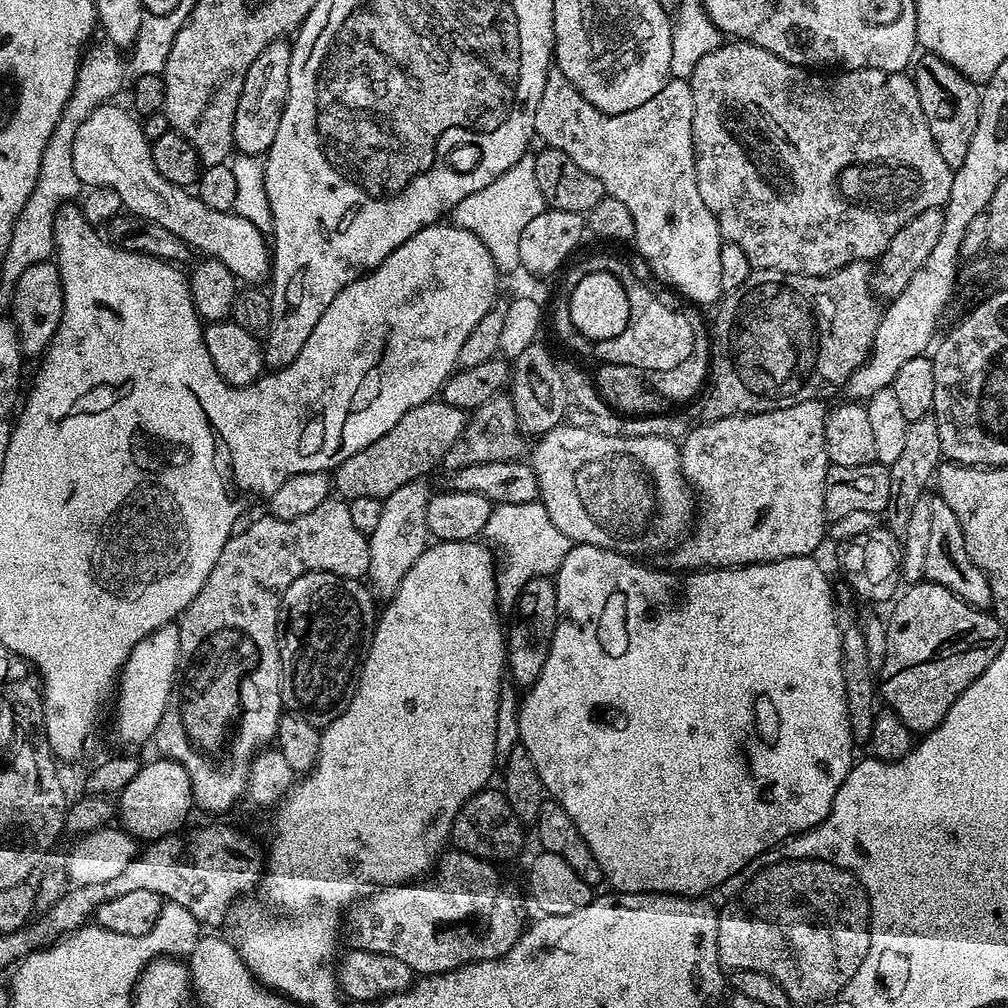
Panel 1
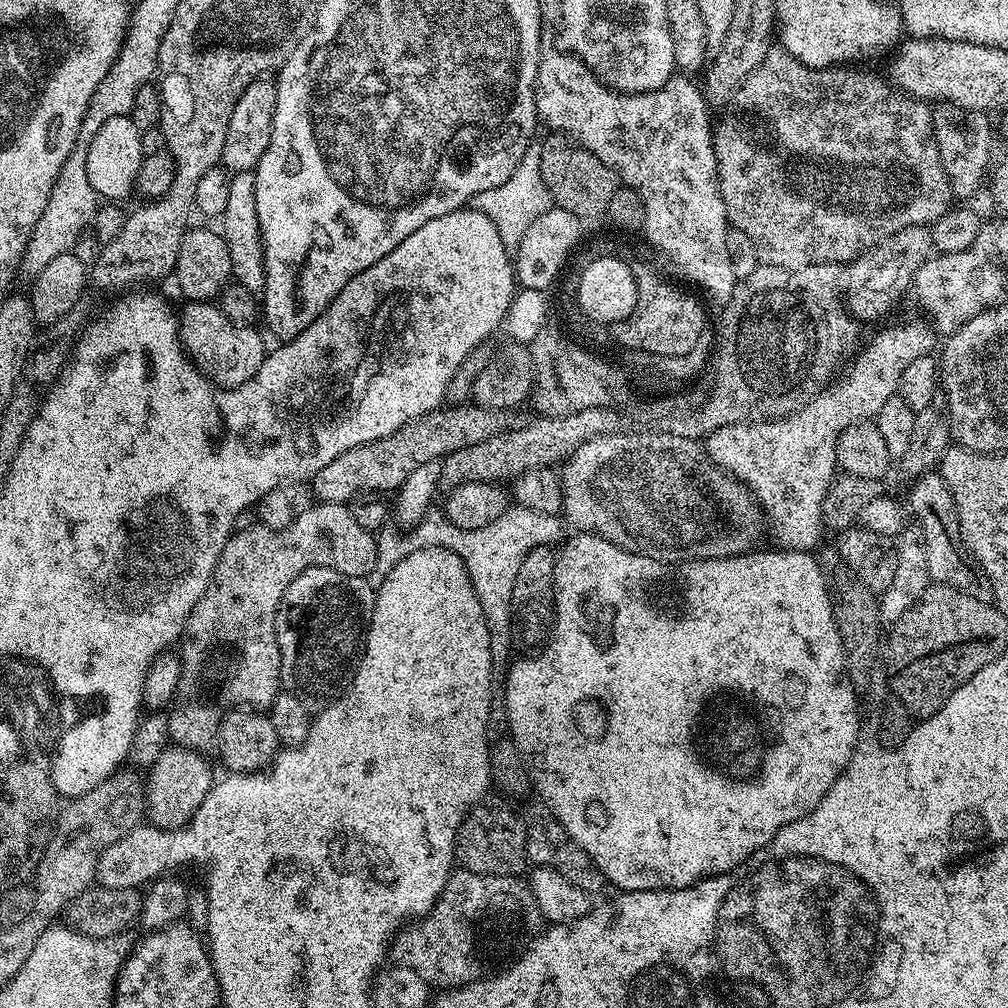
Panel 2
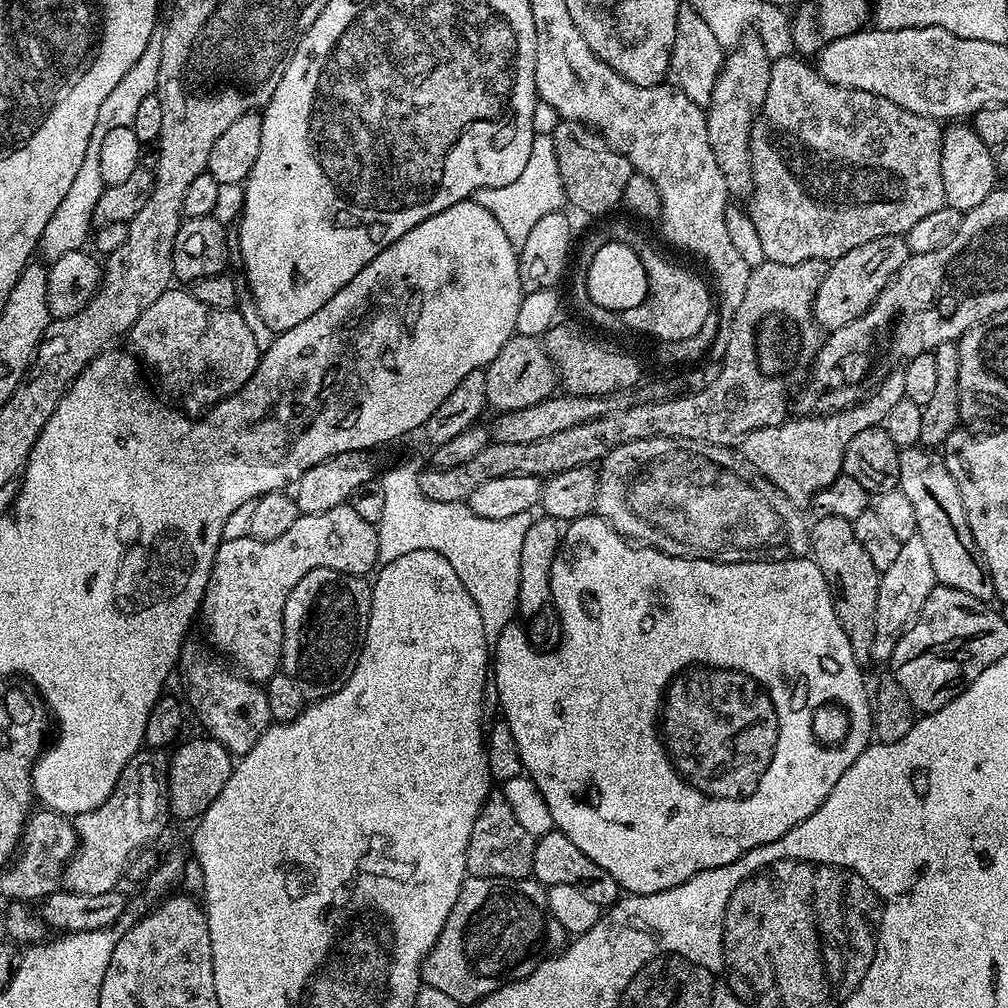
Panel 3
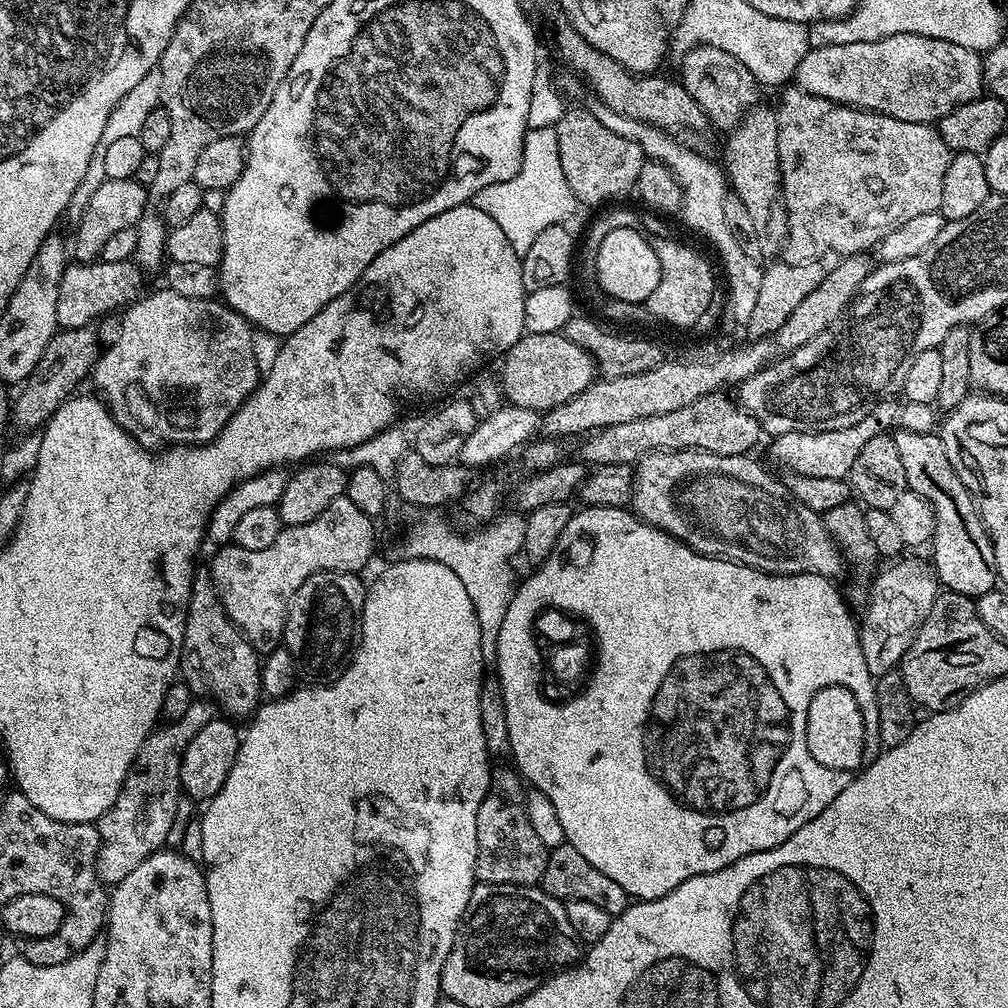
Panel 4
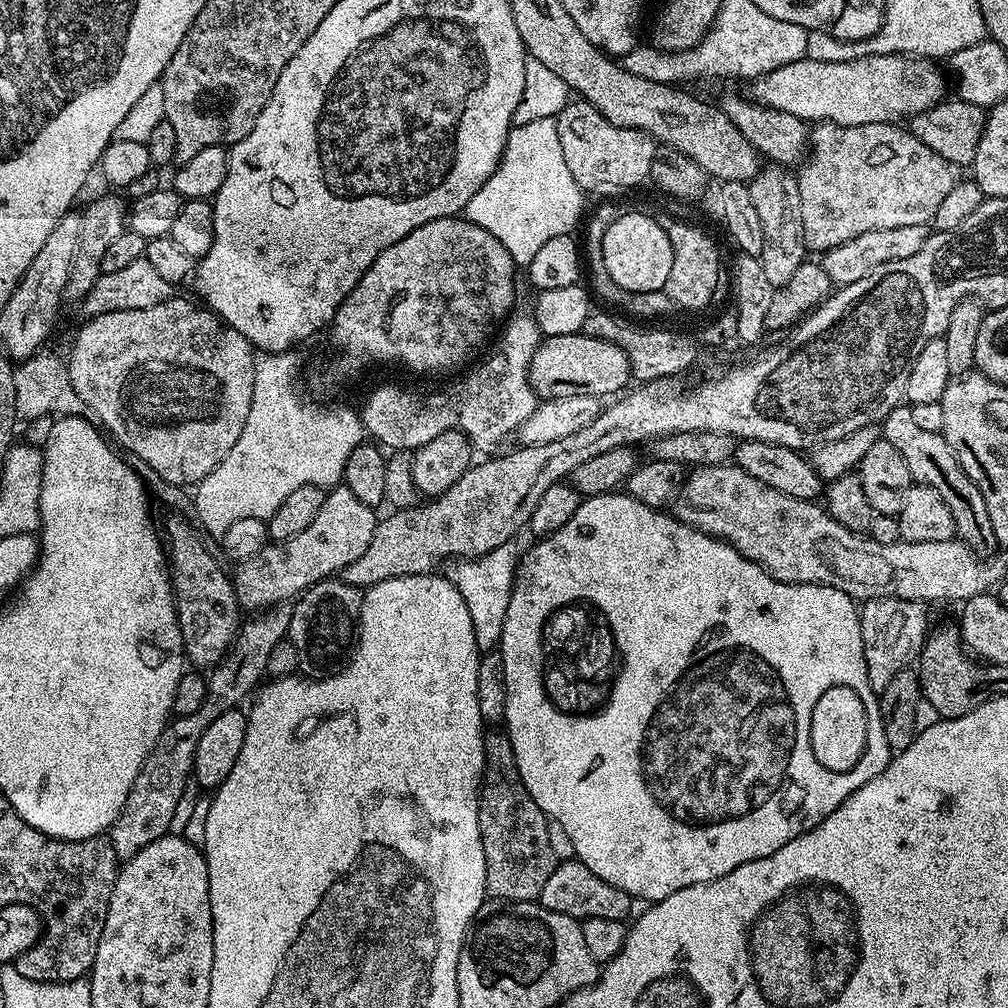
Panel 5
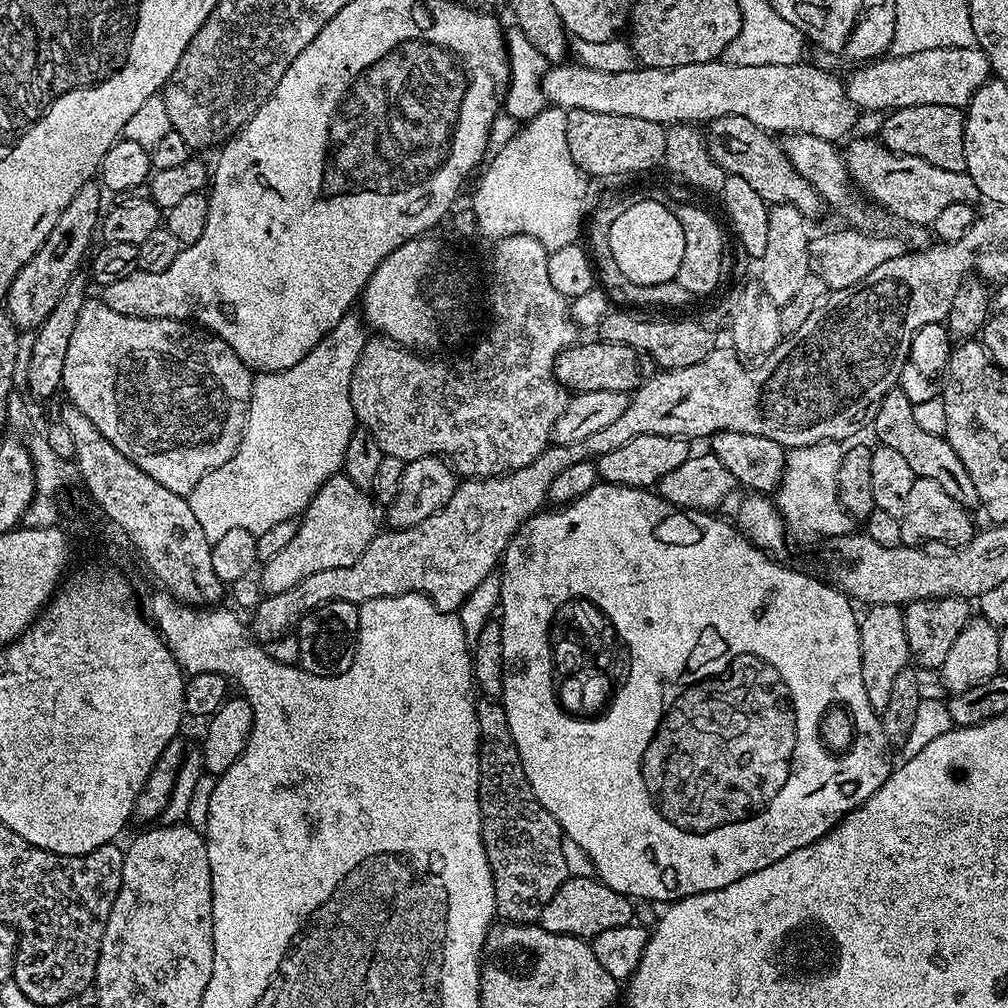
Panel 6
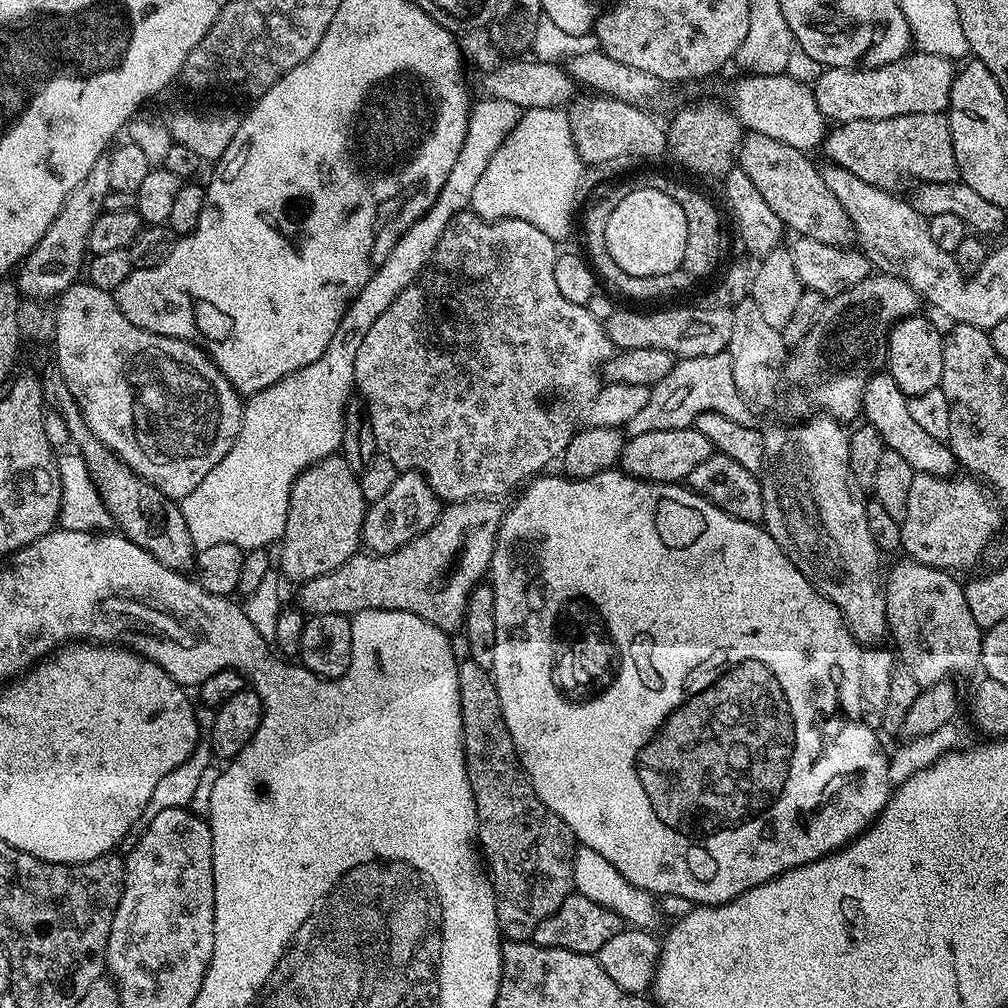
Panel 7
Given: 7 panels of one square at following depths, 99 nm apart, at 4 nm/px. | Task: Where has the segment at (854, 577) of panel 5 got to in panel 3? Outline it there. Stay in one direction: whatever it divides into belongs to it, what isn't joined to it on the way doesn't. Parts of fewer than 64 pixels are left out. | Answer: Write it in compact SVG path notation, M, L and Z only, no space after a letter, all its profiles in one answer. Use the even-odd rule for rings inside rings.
M651 436L642 438L638 442L620 444L614 450L607 452L604 459L599 461L598 475L600 481L596 491L595 515L602 517L619 536L624 536L637 545L657 548L659 552L681 556L683 560L716 560L720 564L733 564L743 560L787 560L803 557L809 551L810 528L806 520L804 524L803 514L796 509L799 507L786 494L782 494L782 490L775 488L761 472L757 472L752 465L747 464L735 451L727 447L718 444L703 444L693 440Z

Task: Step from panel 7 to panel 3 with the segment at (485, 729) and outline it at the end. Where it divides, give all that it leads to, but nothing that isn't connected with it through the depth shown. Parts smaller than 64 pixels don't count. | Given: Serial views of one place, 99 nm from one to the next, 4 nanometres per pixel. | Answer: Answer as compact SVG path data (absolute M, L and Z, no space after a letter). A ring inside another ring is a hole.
M502 794L489 795L488 801L482 806L478 818L474 822L474 830L470 830L470 842L466 846L466 866L468 876L481 876L495 880L526 880L531 877L532 863L534 862L534 846L537 837L532 836L514 818L509 802Z

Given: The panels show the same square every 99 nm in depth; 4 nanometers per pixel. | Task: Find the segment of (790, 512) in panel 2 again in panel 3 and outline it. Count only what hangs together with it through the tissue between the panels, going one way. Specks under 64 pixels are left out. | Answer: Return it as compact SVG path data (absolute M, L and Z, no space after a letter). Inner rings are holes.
M894 370L877 384L872 395L852 408L844 408L830 416L788 418L783 424L745 432L738 444L739 455L793 502L811 501L843 473L844 455L846 446L850 446L850 438L862 434L862 430L881 427L886 414L890 414L890 409L905 399L905 394L904 373Z

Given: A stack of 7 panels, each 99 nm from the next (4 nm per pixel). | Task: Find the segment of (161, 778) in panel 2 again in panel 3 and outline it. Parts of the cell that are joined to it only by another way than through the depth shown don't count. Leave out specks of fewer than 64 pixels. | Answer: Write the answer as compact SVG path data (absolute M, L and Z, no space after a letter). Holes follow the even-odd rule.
M201 734L197 740L188 740L176 753L171 753L168 762L168 794L166 808L180 820L192 820L204 815L210 802L222 794L222 786L230 778L234 767L234 757L217 740Z

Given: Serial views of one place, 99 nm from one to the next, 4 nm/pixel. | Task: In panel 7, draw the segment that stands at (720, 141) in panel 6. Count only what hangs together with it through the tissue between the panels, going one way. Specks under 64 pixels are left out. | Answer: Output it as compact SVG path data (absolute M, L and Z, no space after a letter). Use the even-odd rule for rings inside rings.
M748 132L740 141L738 166L758 186L758 194L766 198L770 210L778 214L785 229L796 231L797 237L805 236L814 242L826 242L839 248L851 245L857 239L850 214L842 210L842 202L834 198L830 186L826 186L824 173L811 164L809 153L800 152L778 138L766 138L766 134Z

